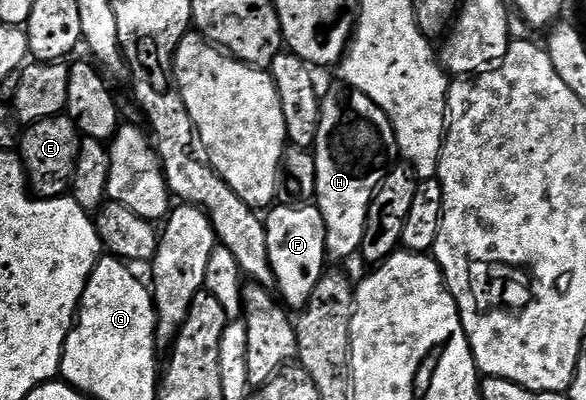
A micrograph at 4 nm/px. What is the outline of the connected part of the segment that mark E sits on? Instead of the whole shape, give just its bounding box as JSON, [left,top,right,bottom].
[17,113,80,198]

